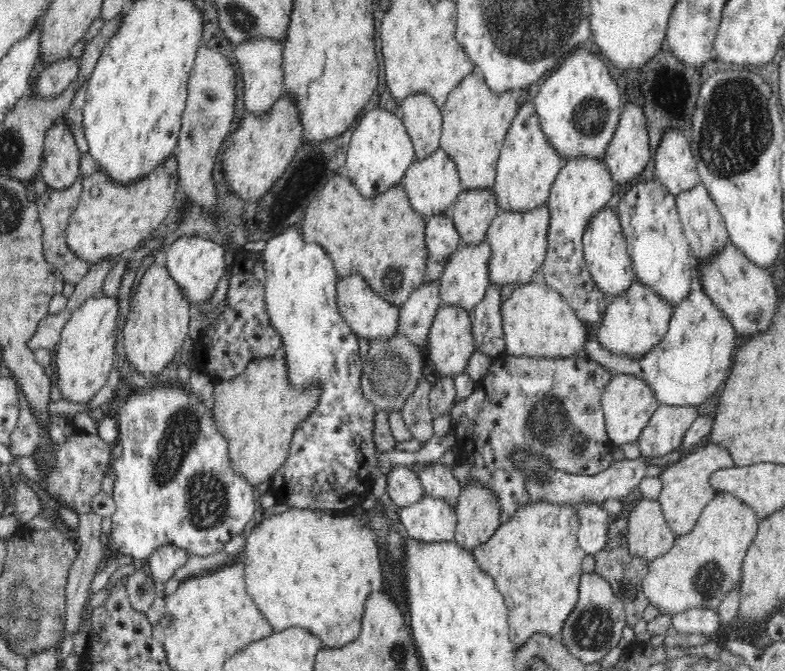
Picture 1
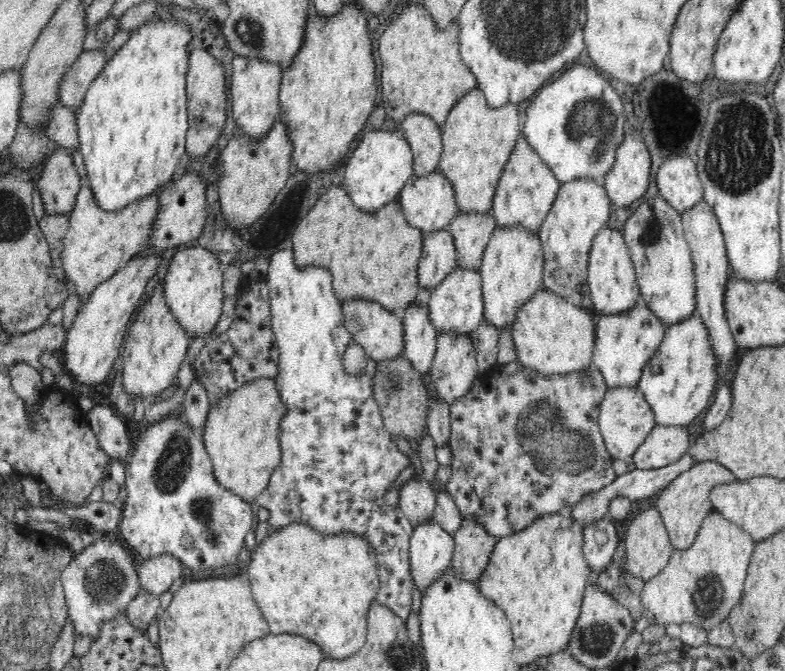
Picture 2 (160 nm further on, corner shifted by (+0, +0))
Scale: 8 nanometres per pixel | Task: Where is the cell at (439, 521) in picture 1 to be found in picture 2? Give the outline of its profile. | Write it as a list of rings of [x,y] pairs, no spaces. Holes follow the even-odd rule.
[[[432,518],[412,531],[409,540],[409,564],[413,582],[424,592],[440,574],[451,568],[455,550],[454,537]]]

